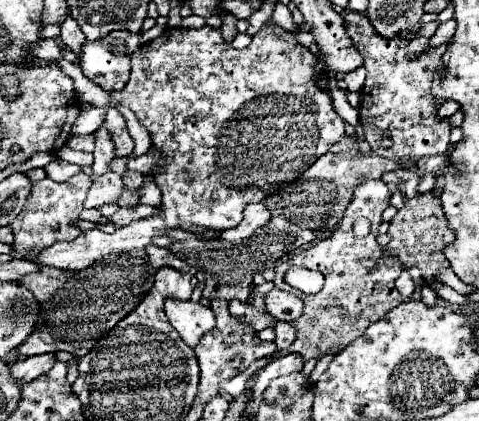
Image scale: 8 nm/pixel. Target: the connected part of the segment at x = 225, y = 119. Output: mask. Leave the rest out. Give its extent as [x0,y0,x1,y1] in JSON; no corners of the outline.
[36,21,344,271]

